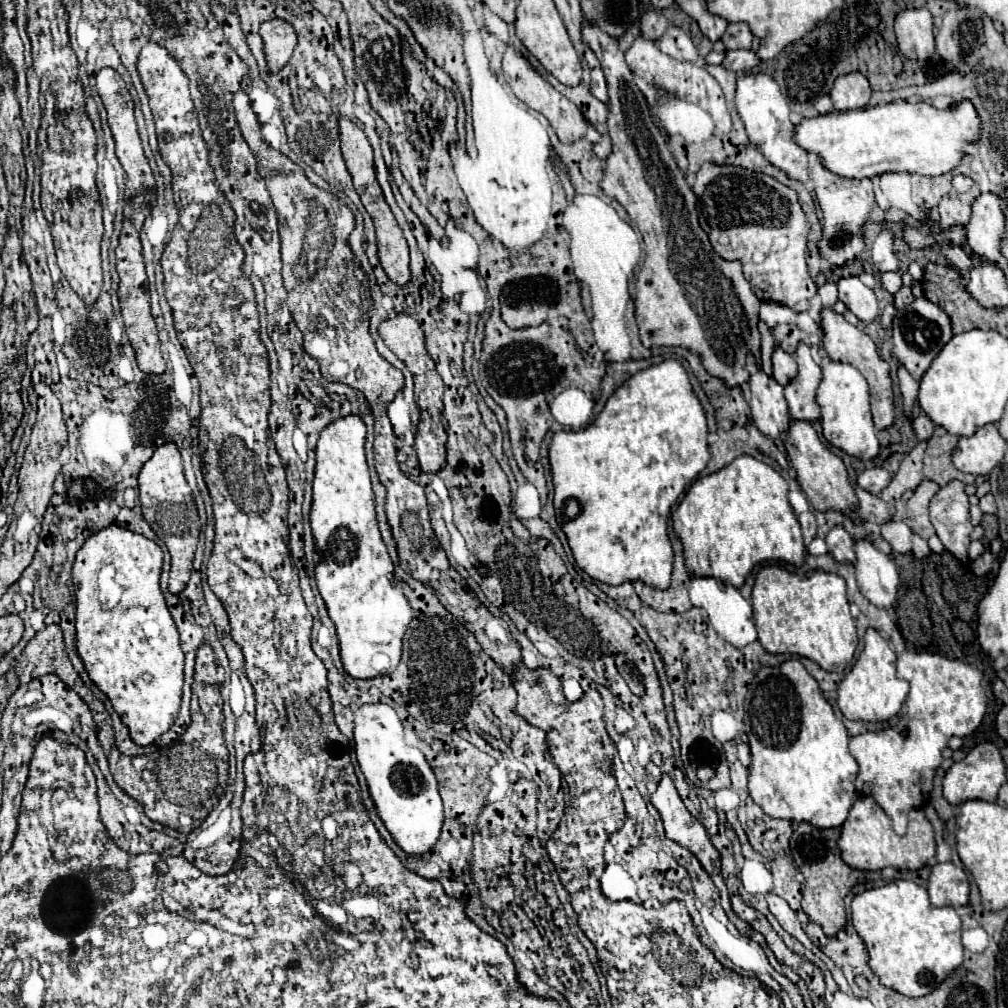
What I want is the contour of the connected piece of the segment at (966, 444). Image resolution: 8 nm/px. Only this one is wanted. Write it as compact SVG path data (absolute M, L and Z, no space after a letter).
M994 424L980 428L970 438L960 438L952 452L952 462L960 472L972 476L988 476L1004 458L1006 442Z

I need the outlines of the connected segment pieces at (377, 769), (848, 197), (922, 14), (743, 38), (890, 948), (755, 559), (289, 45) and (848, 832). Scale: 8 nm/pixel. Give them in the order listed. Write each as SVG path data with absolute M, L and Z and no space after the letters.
M386 704L360 706L354 714L354 742L356 760L366 776L368 792L394 842L408 856L428 852L436 844L444 820L438 782L424 754L404 742L404 728L396 712Z
M810 158L810 176L814 180L814 192L816 200L822 208L824 226L822 226L822 238L818 240L818 254L826 262L828 268L842 268L854 260L860 258L864 252L864 226L870 218L870 210L874 208L874 192L872 192L872 180L846 180L840 176L834 176L828 172L818 158Z
M926 8L904 10L896 16L894 22L896 38L900 52L908 60L928 62L934 58L934 34L932 34L932 16Z
M728 24L722 42L726 50L750 50L752 38L754 36L746 24Z
M894 880L882 888L866 890L852 900L852 924L858 936L864 940L868 950L868 964L878 980L910 998L920 998L934 992L944 978L948 978L964 960L962 942L960 942L960 916L954 908L934 908L930 904L928 892L924 886L918 886L908 880Z
M738 456L722 470L698 478L682 498L680 506L672 512L672 528L682 542L684 564L690 576L716 578L736 588L744 586L752 568L760 562L786 562L798 568L806 558L800 524L794 516L792 506L788 504L786 480L774 468L752 456Z
M274 18L260 26L260 36L264 40L268 72L276 74L292 56L292 50L296 46L296 32L288 22Z
M864 796L858 798L850 810L848 820L842 824L842 836L838 846L842 850L842 860L856 870L882 870L886 866L898 870L920 870L928 860L936 854L934 844L934 830L928 818L924 816L922 808L912 808L908 814L908 836L898 836L890 824L886 812L874 802L874 798Z

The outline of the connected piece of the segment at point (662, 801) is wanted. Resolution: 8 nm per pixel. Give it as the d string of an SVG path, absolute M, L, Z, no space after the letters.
M664 774L662 776L662 780L660 780L660 784L658 784L658 788L656 788L656 792L650 796L650 802L656 806L656 810L660 812L660 816L662 816L662 822L664 822L664 830L666 830L666 836L670 838L670 840L674 840L676 844L680 844L680 846L684 846L684 848L688 848L698 860L700 860L700 864L702 864L702 868L710 874L710 878L712 878L712 882L716 884L716 888L720 890L720 904L722 904L722 908L724 908L724 912L726 912L726 916L728 916L728 920L738 928L738 932L742 934L742 936L752 936L752 928L746 924L746 922L742 922L736 914L734 914L734 910L732 910L732 906L730 906L730 898L728 898L728 890L726 890L726 884L724 884L724 880L722 880L722 876L720 876L720 854L718 854L718 850L710 844L710 840L708 840L708 834L706 834L706 830L704 830L704 826L698 826L698 822L690 816L690 812L686 810L686 806L684 806L684 802L680 800L680 796L678 796L678 792L676 792L676 788L674 788L674 782L670 780L670 776L668 774Z

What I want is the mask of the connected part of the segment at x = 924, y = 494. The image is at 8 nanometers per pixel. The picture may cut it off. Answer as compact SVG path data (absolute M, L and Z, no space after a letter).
M924 480L912 494L912 498L908 500L908 524L912 528L914 534L918 534L922 540L928 540L930 536L934 536L934 526L930 524L928 518L928 504L930 498L938 492L938 484Z

